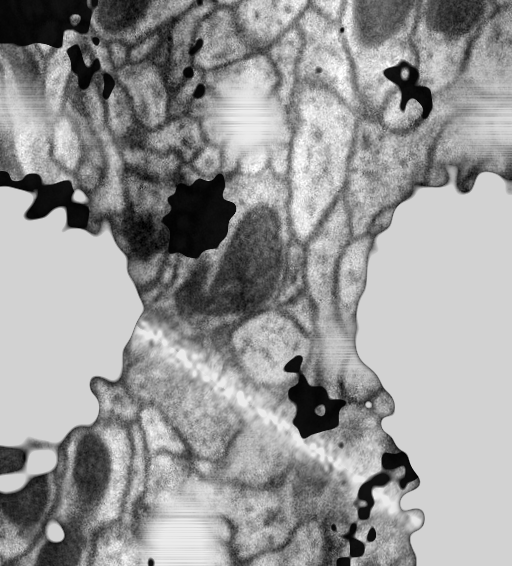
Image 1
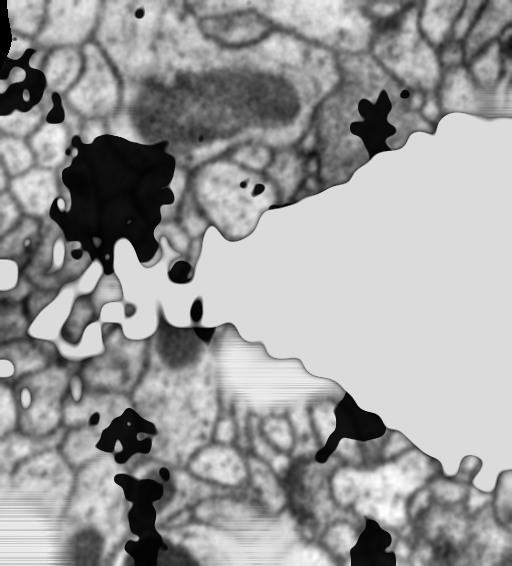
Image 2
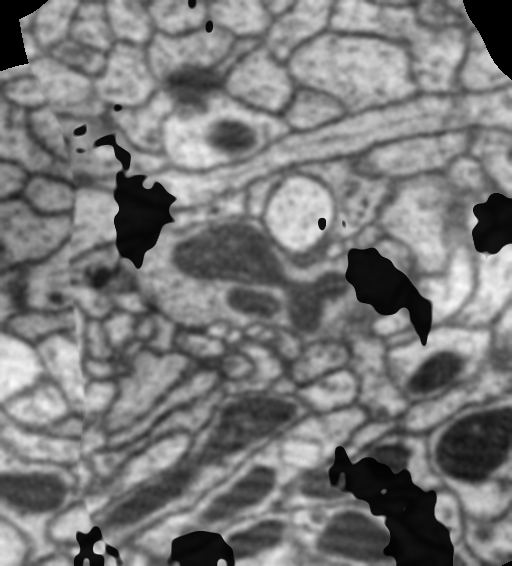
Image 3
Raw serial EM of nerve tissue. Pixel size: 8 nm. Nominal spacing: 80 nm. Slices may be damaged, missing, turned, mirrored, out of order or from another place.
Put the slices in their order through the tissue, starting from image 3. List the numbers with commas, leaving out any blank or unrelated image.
3, 1, 2

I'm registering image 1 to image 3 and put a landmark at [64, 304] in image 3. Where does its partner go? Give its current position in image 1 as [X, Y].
[293, 100]

